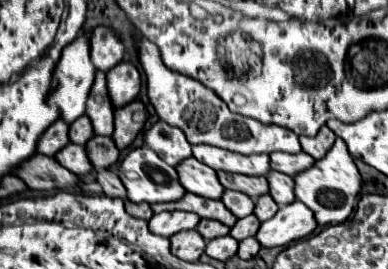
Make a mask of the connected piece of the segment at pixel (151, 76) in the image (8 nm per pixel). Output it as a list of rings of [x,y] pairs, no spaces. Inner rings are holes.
[[[137,34],[137,36],[133,36],[133,42],[137,46],[141,68],[145,70],[147,98],[149,98],[151,106],[155,108],[157,116],[163,122],[167,122],[169,126],[181,128],[185,132],[187,140],[191,142],[191,146],[209,144],[209,146],[225,148],[225,150],[239,152],[239,154],[271,154],[275,150],[289,152],[289,154],[301,152],[299,138],[291,130],[279,128],[279,126],[267,126],[267,124],[261,124],[259,120],[253,120],[253,118],[247,118],[241,114],[233,114],[227,108],[227,104],[215,92],[205,88],[201,82],[169,70],[161,62],[159,50],[147,38]]]

